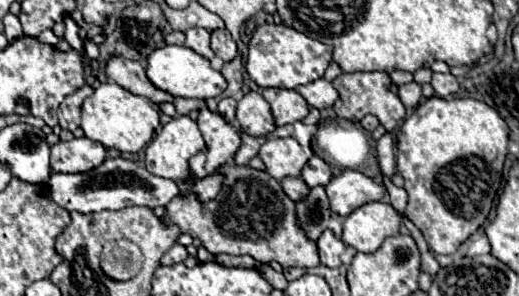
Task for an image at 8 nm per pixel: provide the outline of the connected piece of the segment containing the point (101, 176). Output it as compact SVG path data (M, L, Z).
M115 157L105 159L99 167L87 171L87 173L51 173L49 189L53 201L57 201L59 207L67 209L69 213L95 213L105 209L123 209L129 205L143 205L149 209L167 205L177 195L177 185L173 181L157 177L149 173L145 167L141 167L135 161Z

